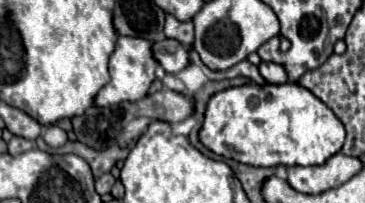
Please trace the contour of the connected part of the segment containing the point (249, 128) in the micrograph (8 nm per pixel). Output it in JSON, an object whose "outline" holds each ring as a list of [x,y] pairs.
{"outline":[[[286,82],[280,86],[246,84],[238,88],[228,88],[210,98],[206,116],[204,116],[204,126],[200,130],[200,140],[214,154],[220,154],[224,158],[232,158],[250,166],[262,166],[262,168],[320,166],[328,158],[332,158],[332,154],[338,154],[342,150],[342,144],[346,140],[346,130],[344,130],[344,124],[334,116],[334,112],[322,100],[318,100],[310,90],[296,86],[294,82]]]}

